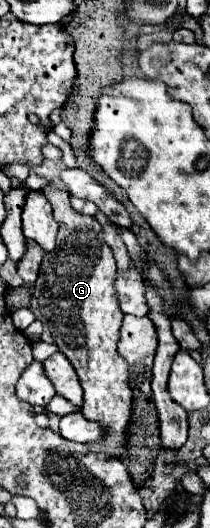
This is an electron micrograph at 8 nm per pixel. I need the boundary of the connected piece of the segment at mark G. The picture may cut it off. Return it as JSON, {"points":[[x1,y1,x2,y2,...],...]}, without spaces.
{"points":[[46,184,40,192,52,204,60,230,56,248,44,254,38,280,34,282,34,298,50,326,54,344,70,360,80,378,84,388,82,414,106,428,100,440,88,444,90,450,102,452,106,458,122,460,128,456,124,446,128,442,126,434,132,418,132,388,128,384,128,364,116,352,124,318,114,290,116,260,102,238,98,220,76,212,70,206,70,196,58,196,68,192,66,188]]}

